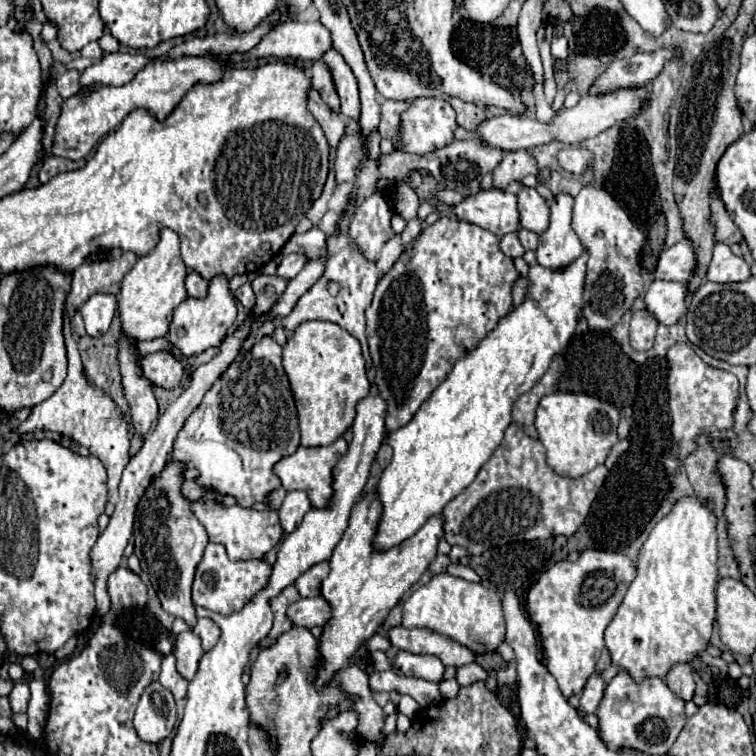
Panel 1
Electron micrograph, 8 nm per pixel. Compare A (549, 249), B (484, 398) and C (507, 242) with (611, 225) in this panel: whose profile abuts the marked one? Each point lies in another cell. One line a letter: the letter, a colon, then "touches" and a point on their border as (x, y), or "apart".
A: touches (573, 229)
B: touches (584, 282)
C: apart

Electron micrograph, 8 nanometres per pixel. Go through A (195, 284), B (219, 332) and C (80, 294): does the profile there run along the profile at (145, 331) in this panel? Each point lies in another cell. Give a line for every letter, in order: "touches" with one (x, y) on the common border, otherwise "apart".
A: touches (185, 285)
B: touches (172, 314)
C: touches (126, 274)

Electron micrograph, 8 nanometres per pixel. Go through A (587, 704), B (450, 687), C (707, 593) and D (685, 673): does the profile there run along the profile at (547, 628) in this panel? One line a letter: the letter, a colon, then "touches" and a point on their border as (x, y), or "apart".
A: touches (587, 681)
B: apart
C: touches (619, 605)
D: apart

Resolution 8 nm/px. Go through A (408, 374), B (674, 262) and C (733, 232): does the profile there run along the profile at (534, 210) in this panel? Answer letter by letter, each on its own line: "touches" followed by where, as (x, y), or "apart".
A: touches (518, 209)
B: apart
C: apart

